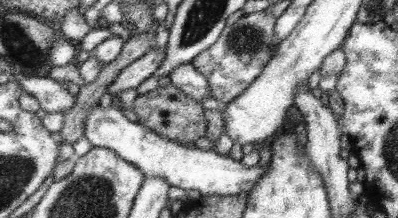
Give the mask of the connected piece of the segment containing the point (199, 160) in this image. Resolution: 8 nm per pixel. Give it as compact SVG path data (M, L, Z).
M92 107L84 119L84 136L92 146L115 151L129 163L133 163L147 177L165 178L169 186L175 186L197 197L210 195L237 195L249 193L263 173L269 172L267 165L245 166L230 156L218 155L213 149L203 151L196 147L185 147L164 139L139 122L131 122L123 115L121 107Z

